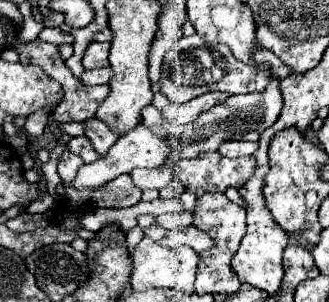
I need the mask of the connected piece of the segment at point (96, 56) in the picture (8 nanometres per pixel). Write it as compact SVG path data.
M90 42L88 48L86 48L86 52L84 52L82 66L86 70L108 66L108 52L110 52L110 48L106 46L106 42Z

